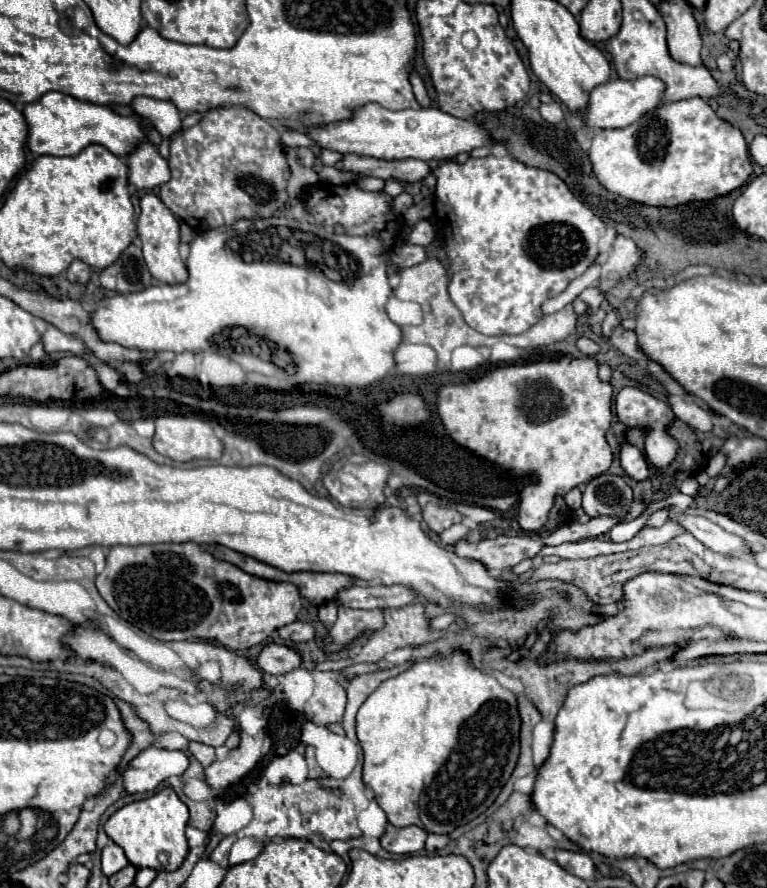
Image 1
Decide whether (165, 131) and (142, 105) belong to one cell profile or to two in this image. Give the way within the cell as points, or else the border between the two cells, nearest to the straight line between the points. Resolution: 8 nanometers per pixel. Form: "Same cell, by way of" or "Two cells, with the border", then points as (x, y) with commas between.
Same cell, by way of (170, 123)

